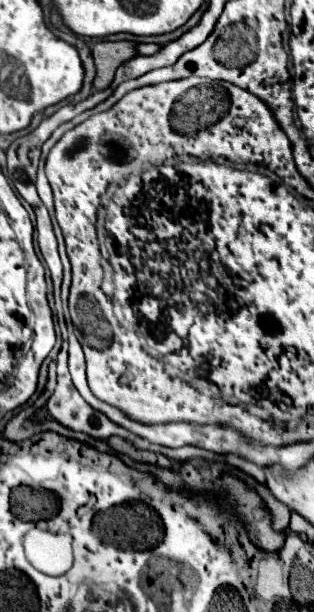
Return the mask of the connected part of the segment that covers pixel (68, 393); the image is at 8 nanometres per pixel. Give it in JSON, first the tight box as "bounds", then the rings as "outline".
{"bounds":[48,348,212,460],"outline":[[[62,348],[58,358],[56,358],[56,364],[58,364],[58,386],[54,390],[54,394],[50,396],[48,400],[48,412],[52,414],[52,418],[56,418],[58,422],[62,422],[64,426],[72,428],[72,430],[80,430],[80,432],[86,432],[94,438],[110,438],[110,436],[122,436],[126,440],[130,440],[134,446],[138,448],[144,448],[144,450],[152,450],[152,452],[160,452],[168,458],[174,458],[174,460],[188,460],[188,458],[206,458],[206,460],[212,460],[210,458],[210,452],[208,450],[200,450],[196,446],[182,446],[182,448],[168,448],[168,446],[156,446],[152,442],[148,442],[146,438],[140,438],[136,434],[132,434],[130,430],[124,430],[122,426],[116,426],[116,422],[104,418],[104,414],[100,414],[98,410],[92,410],[92,406],[88,406],[88,402],[84,402],[84,398],[80,398],[80,392],[72,386],[72,378],[70,378],[70,372],[68,372],[68,350]]]}

